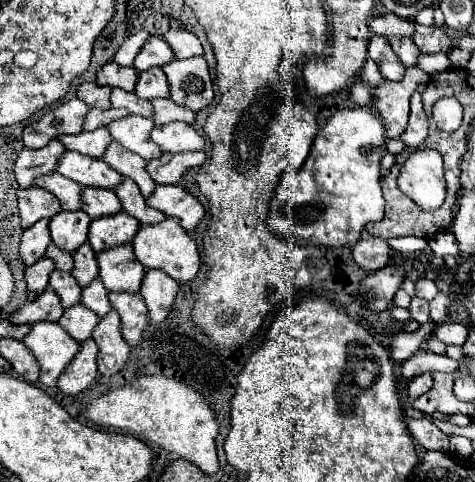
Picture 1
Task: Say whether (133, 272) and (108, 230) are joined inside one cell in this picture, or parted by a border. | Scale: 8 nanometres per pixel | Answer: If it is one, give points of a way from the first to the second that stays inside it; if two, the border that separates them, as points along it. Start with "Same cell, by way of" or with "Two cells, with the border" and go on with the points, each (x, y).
Two cells, with the border (96, 254), (100, 253), (101, 251), (110, 249), (111, 247), (116, 247), (117, 245), (124, 245), (125, 243), (131, 242)

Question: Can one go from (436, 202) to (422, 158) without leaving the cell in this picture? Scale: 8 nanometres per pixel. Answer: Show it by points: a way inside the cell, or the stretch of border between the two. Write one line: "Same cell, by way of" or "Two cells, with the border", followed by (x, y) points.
Same cell, by way of (425, 180)

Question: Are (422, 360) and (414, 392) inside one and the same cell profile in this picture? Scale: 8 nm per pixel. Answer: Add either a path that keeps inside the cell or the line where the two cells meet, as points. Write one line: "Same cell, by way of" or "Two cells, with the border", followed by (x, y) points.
Two cells, with the border (407, 383), (409, 381), (412, 381), (415, 377), (418, 377), (419, 375), (425, 373), (431, 374)

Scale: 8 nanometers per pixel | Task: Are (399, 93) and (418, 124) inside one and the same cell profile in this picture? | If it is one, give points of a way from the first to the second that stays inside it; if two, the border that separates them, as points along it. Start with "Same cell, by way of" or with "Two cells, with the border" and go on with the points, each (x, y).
Two cells, with the border (399, 138), (401, 136), (401, 133), (404, 133), (405, 129), (407, 128), (410, 113), (411, 97), (413, 96), (414, 92), (418, 91)

